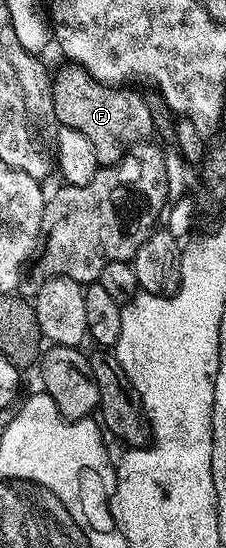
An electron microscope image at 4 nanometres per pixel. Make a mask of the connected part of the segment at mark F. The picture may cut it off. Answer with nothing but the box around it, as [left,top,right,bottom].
[52,64,154,164]

